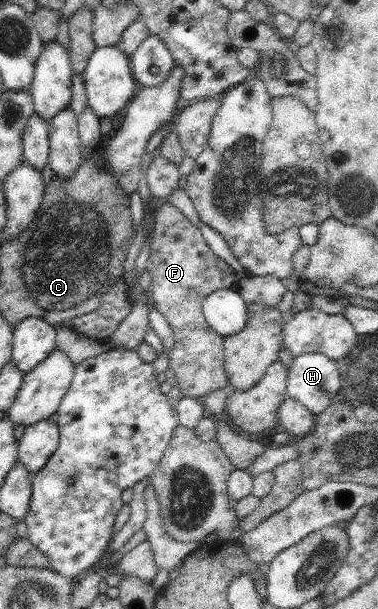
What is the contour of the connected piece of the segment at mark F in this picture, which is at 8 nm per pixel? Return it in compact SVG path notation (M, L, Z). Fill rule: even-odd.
M168 203L156 214L146 272L152 279L153 304L169 323L175 337L168 364L181 393L203 401L205 396L216 390L226 390L224 337L214 332L205 321L202 305L214 291L236 287L239 279L235 270L215 256L203 239L201 230Z

